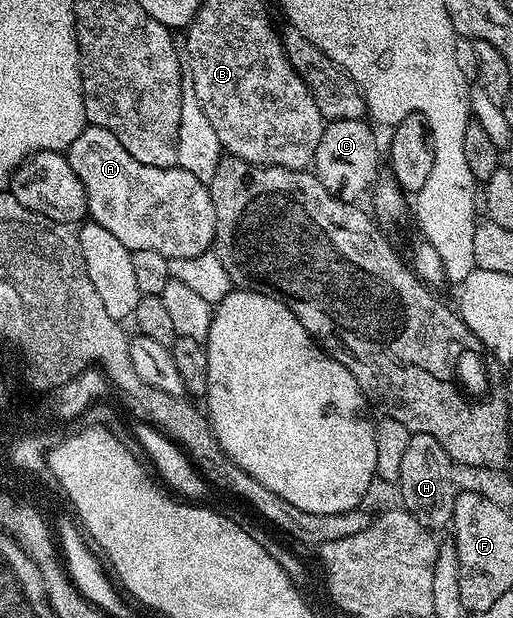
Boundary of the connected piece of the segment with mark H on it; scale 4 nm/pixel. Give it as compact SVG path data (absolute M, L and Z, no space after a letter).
M410 434L396 483L401 489L400 505L411 516L415 516L419 524L431 531L440 532L453 521L453 509L459 493L459 486L453 483L453 470L455 471L455 464L447 452L443 452L443 444L439 444L435 436Z

